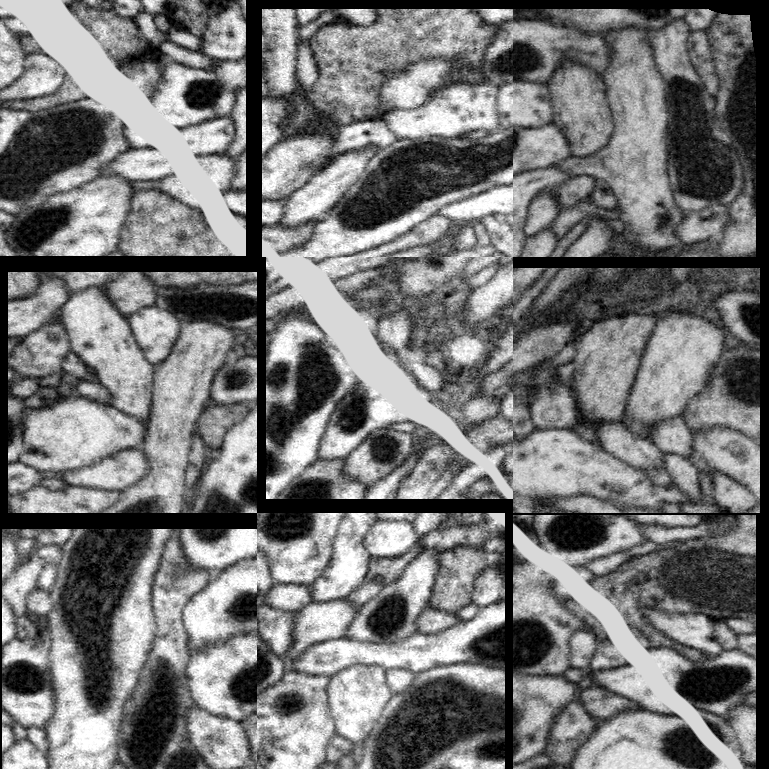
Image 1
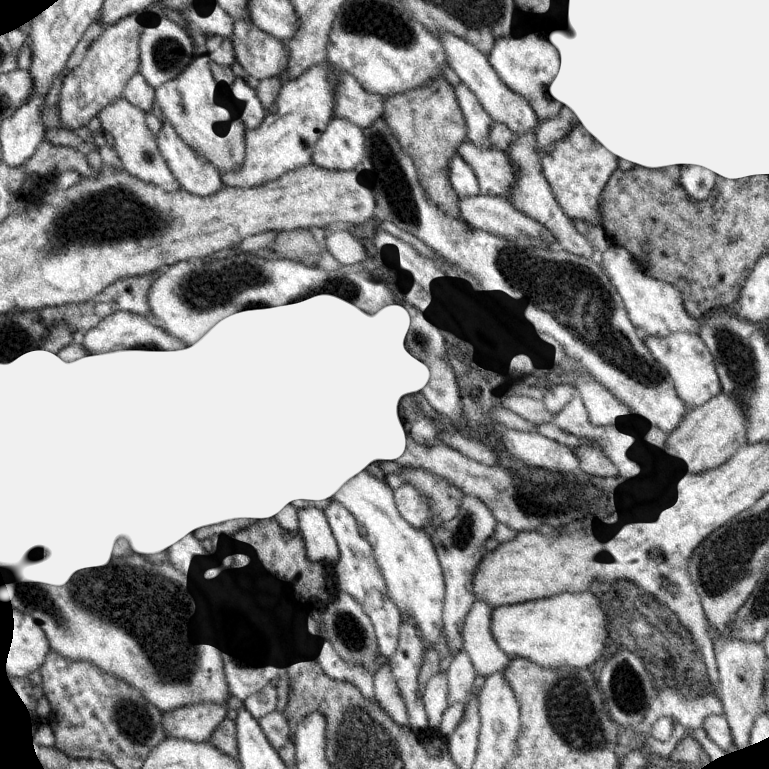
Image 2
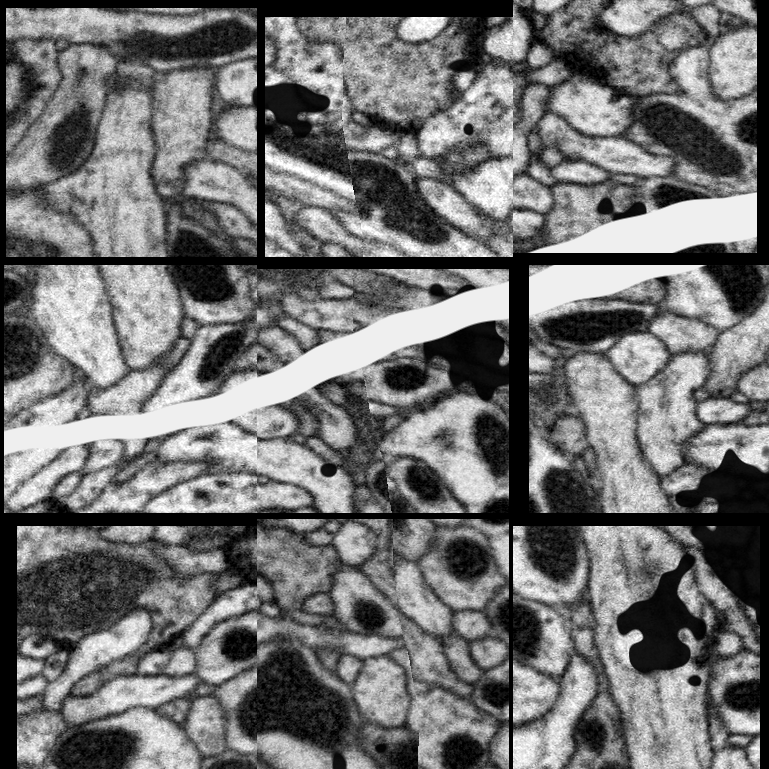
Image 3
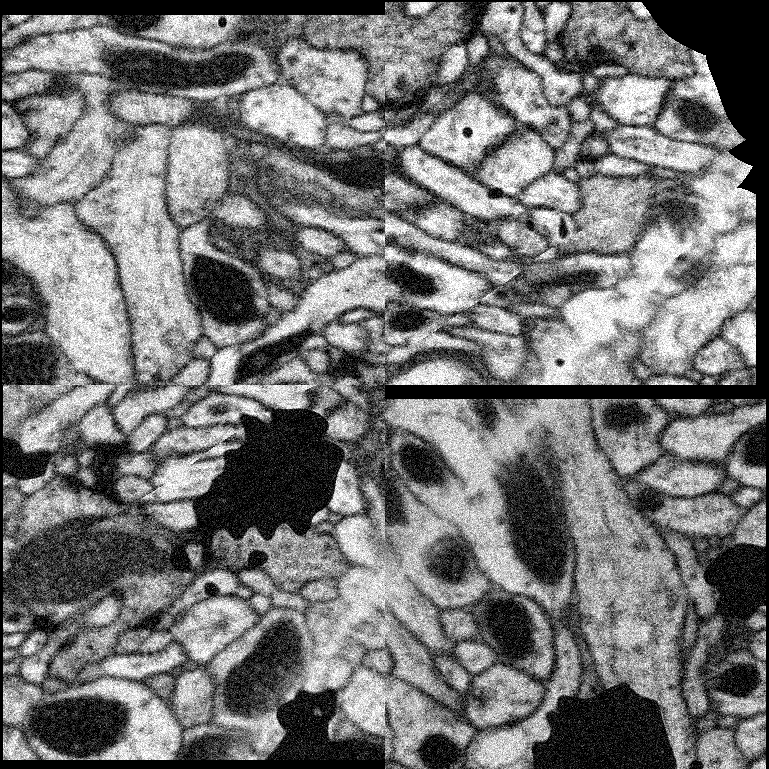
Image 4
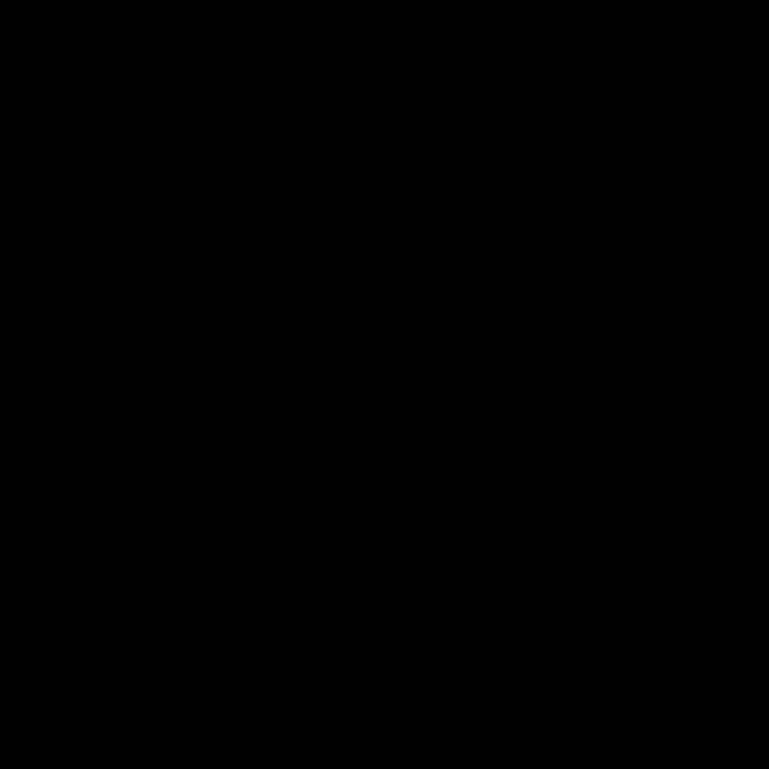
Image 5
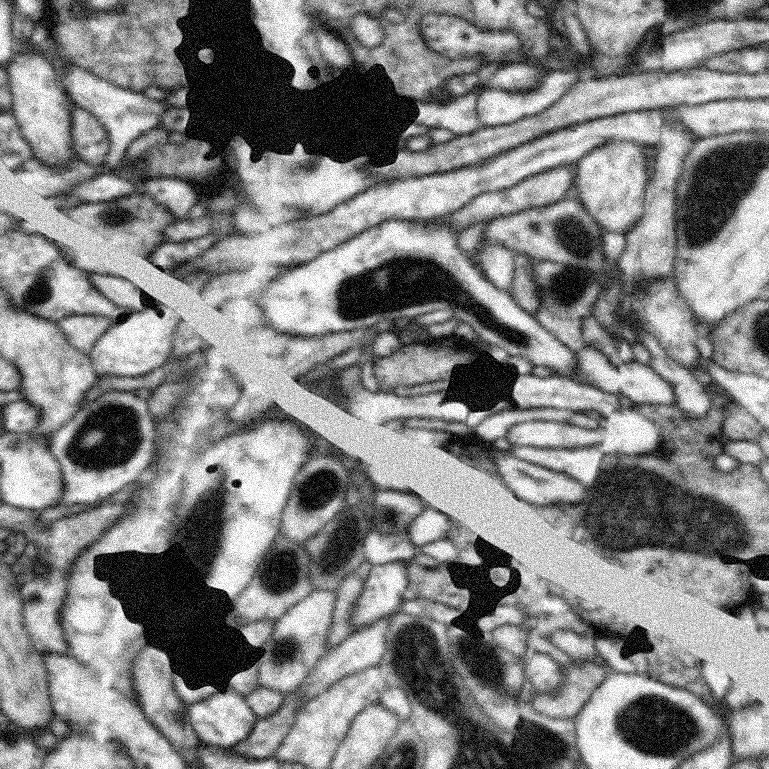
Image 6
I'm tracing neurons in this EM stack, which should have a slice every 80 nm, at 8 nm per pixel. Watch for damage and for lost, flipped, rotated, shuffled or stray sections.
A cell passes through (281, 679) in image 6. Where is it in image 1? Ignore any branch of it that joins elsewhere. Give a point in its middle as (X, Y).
(350, 566)

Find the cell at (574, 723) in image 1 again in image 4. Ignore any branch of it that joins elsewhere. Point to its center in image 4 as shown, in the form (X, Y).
(191, 701)

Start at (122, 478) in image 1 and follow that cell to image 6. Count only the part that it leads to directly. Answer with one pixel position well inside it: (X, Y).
(30, 479)

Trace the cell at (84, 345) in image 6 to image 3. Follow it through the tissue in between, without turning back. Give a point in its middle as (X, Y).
(680, 334)

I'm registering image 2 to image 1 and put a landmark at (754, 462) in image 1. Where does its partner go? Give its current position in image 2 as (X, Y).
(499, 746)

